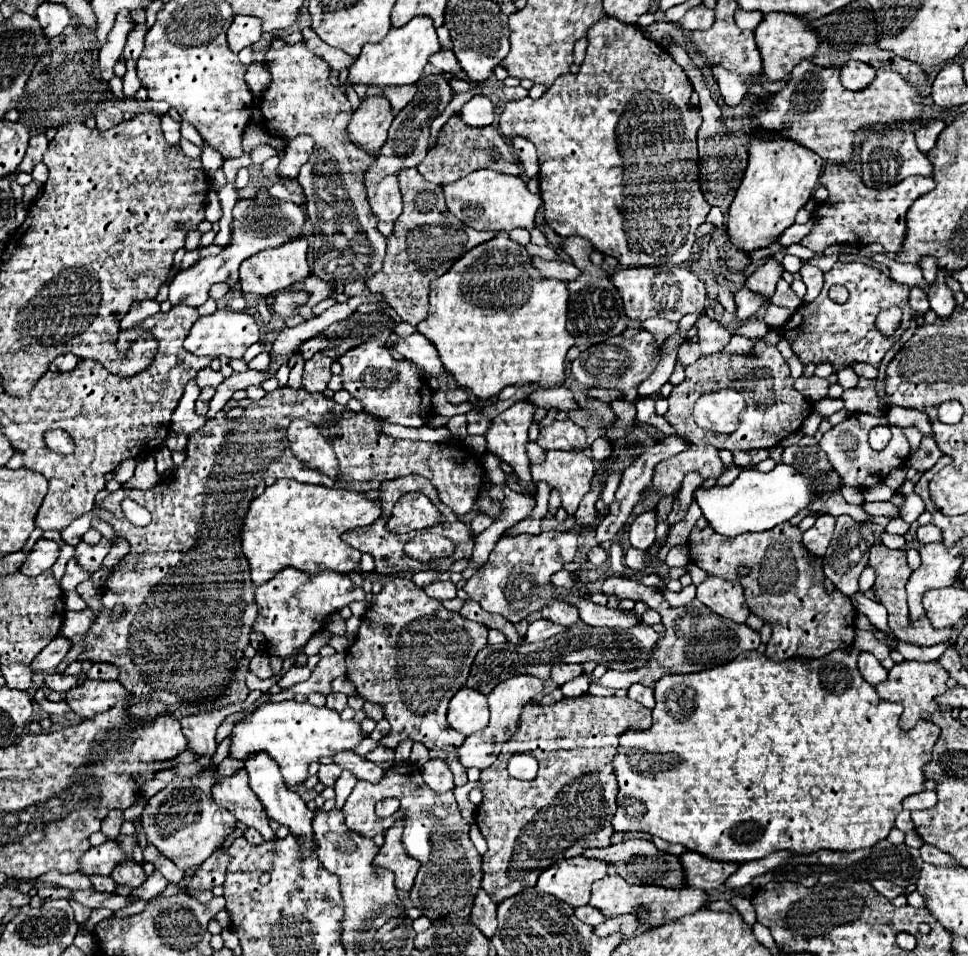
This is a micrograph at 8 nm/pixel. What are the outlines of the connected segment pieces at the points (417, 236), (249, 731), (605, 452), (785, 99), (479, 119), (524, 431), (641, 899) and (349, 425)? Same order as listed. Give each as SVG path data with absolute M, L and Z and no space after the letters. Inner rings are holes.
M416 169L398 173L398 183L404 199L404 211L394 223L394 233L388 237L388 251L380 273L366 281L372 293L380 293L384 301L396 309L402 321L418 325L428 317L428 285L432 279L444 275L464 253L476 245L498 237L496 231L474 231L458 221L446 207L442 187L426 183Z
M280 701L280 703L264 703L254 713L236 721L230 731L230 757L238 761L246 761L252 753L268 753L282 771L282 779L288 787L302 783L308 777L310 763L318 761L322 755L336 755L340 751L354 749L364 737L360 733L360 723L342 721L336 711L328 707L314 707L308 701L296 703Z
M598 437L598 439L590 445L590 451L592 451L592 459L594 459L594 461L604 461L604 459L608 459L608 457L616 451L616 447L614 447L612 443L606 443L602 437Z
M812 61L798 63L792 69L788 83L764 103L766 107L756 113L762 129L796 141L818 153L824 161L834 163L848 163L852 159L856 131L918 121L924 107L920 91L908 85L908 81L896 71L878 71L876 79L866 89L848 91L838 79L838 67L820 67Z
M476 95L472 101L468 101L464 107L462 107L462 113L460 113L462 121L470 127L488 127L494 123L494 105L490 103L488 97L484 95Z
M518 401L516 405L512 405L510 409L506 409L504 413L500 413L490 429L484 433L486 437L486 451L496 455L500 461L508 463L512 467L512 473L516 475L518 483L522 485L522 493L524 495L536 495L536 483L532 481L532 475L530 475L530 461L528 461L528 455L526 455L526 443L528 443L528 427L532 425L532 415L534 415L536 407L530 403L530 401Z
M606 875L606 877L602 877L598 883L592 885L592 897L590 897L590 905L596 907L598 911L602 911L608 919L632 913L648 929L674 923L676 919L680 919L684 915L690 915L690 913L696 913L698 909L706 907L710 901L712 901L710 895L706 891L702 891L702 889L696 889L696 887L666 889L666 887L656 887L656 885L630 885L620 875ZM640 907L648 909L648 917L640 917L638 915Z
M290 387L277 388L272 393L266 393L260 401L230 401L226 405L228 409L222 409L214 419L210 419L202 429L190 433L190 439L188 439L188 445L186 445L186 461L170 475L170 477L162 477L158 481L158 485L154 489L148 489L148 491L136 491L136 489L120 489L116 493L110 493L100 505L96 505L96 509L104 509L104 511L110 511L114 513L114 519L112 521L106 521L118 537L126 539L130 543L130 551L128 555L112 569L110 577L106 579L106 583L102 585L102 613L96 617L96 621L92 623L92 627L88 629L88 633L84 635L84 653L78 655L78 661L106 661L106 663L112 663L118 667L120 675L118 675L118 681L128 689L132 691L136 697L144 697L144 699L158 699L158 701L164 701L168 705L172 703L204 703L204 701L214 701L218 699L218 695L228 687L228 681L232 679L240 659L242 659L242 651L244 647L248 645L248 635L252 631L252 625L254 625L254 619L256 619L256 603L254 603L254 583L250 579L250 569L248 569L248 563L246 563L246 557L242 555L242 547L240 547L240 525L220 525L220 523L242 523L244 521L244 515L248 511L248 505L250 505L250 499L252 499L252 489L254 489L254 479L266 479L266 477L272 477L272 479L294 479L298 483L310 483L310 485L322 485L326 487L326 483L330 483L332 489L346 489L346 491L352 491L352 459L360 459L360 491L370 491L370 489L378 489L380 483L384 481L390 481L390 479L396 479L396 477L404 477L404 475L422 475L426 477L428 481L432 481L432 485L436 487L438 491L438 497L444 505L450 505L450 509L458 515L458 517L464 517L466 513L472 511L476 499L478 499L478 493L480 493L480 485L482 485L482 467L480 463L476 461L474 453L472 451L466 451L466 447L454 447L450 443L424 443L424 441L410 441L410 439L394 439L394 437L388 437L388 435L382 435L382 433L376 433L376 427L382 423L382 419L374 419L372 415L366 415L366 413L352 413L348 411L344 405L338 405L334 403L332 399L326 399L322 393L314 395L314 393L308 393L304 389L290 389ZM230 409L242 409L242 415L236 417L236 419L230 419L228 417L228 411ZM290 419L308 419L312 421L316 427L324 429L324 433L328 435L328 441L332 445L332 449L336 451L338 455L338 461L340 461L340 471L342 471L342 479L338 481L330 481L322 475L318 475L316 471L306 471L306 467L302 467L302 463L298 463L298 459L294 459L288 443L286 443L286 427L290 423ZM124 497L130 497L134 499L136 503L144 505L150 513L152 513L152 521L146 525L146 527L136 527L132 525L122 509L120 509L120 503ZM120 603L126 607L126 615L118 621L110 621L110 615L106 615L108 611L112 611L112 607Z

